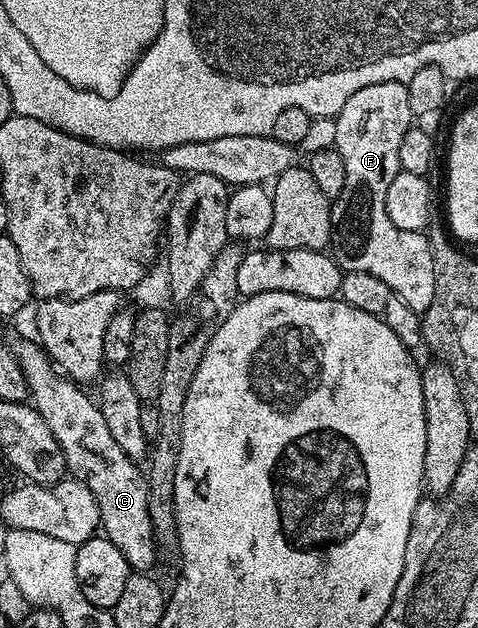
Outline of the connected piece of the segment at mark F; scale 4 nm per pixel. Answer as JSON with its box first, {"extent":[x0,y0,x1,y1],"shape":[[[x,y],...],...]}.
{"extent":[329,81,434,315],"shape":[[[389,81],[388,83],[372,83],[372,87],[360,87],[360,91],[356,91],[356,95],[352,95],[352,99],[348,99],[348,103],[344,103],[344,107],[338,112],[337,117],[333,118],[332,125],[334,125],[333,148],[338,150],[340,159],[344,159],[344,191],[340,191],[340,195],[333,198],[330,207],[332,231],[330,232],[329,252],[332,254],[334,262],[342,268],[343,273],[368,271],[368,275],[376,275],[376,279],[381,279],[382,282],[388,283],[391,294],[404,299],[404,303],[408,303],[408,307],[412,307],[412,311],[416,311],[420,315],[426,313],[432,303],[432,295],[434,294],[434,264],[432,263],[430,238],[426,236],[425,232],[404,231],[400,227],[396,227],[392,223],[392,219],[388,219],[388,211],[386,210],[388,187],[391,185],[392,179],[396,179],[396,175],[400,172],[398,167],[400,163],[400,139],[404,139],[404,135],[412,128],[412,114],[408,107],[408,91],[405,84],[401,81]]]}

